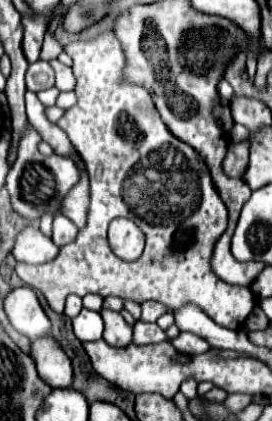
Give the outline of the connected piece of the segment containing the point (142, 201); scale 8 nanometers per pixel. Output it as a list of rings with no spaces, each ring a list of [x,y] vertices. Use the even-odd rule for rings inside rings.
[[[112,32],[100,34],[88,42],[70,42],[66,54],[74,60],[72,70],[76,76],[76,104],[64,112],[56,122],[70,138],[78,154],[82,156],[88,176],[90,176],[90,210],[88,224],[78,232],[72,244],[60,248],[60,254],[46,264],[16,264],[16,274],[34,290],[42,292],[54,312],[64,312],[64,300],[68,294],[78,294],[84,298],[90,294],[120,296],[142,304],[146,300],[160,300],[170,310],[176,310],[188,302],[200,306],[216,324],[232,330],[240,330],[254,308],[254,294],[248,288],[224,284],[210,266],[214,244],[224,234],[228,224],[228,210],[220,200],[208,166],[196,154],[194,148],[178,140],[168,132],[150,94],[140,86],[124,84],[124,52],[118,38]],[[124,216],[136,222],[136,226],[146,234],[144,254],[134,262],[124,262],[108,246],[106,228],[110,220]]]

